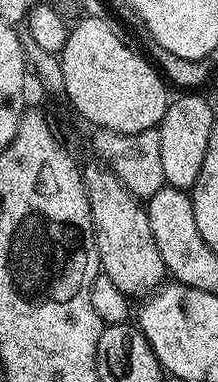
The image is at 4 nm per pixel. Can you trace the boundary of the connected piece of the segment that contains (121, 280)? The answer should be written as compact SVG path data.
M106 165L85 168L86 196L92 213L94 240L98 250L98 265L101 274L107 275L116 289L120 289L127 297L145 296L153 292L167 278L168 272L160 257L160 249L156 249L156 237L152 237L152 229L148 225L145 206L123 185L113 171Z

